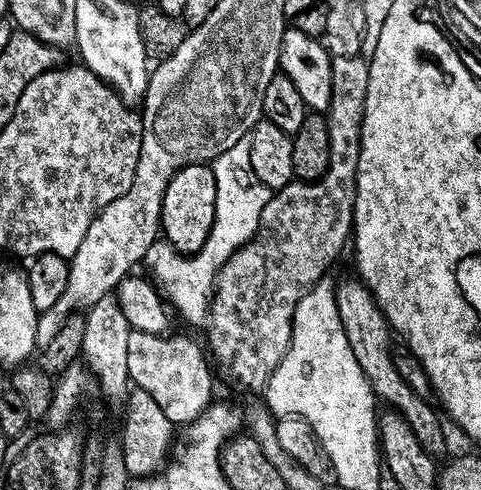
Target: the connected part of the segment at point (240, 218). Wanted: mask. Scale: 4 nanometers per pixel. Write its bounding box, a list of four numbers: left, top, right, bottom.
[144,137,272,326]

